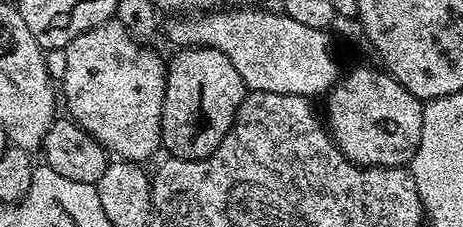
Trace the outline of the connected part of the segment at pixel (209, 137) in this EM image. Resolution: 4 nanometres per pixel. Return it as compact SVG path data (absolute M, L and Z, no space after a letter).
M184 48L167 65L167 86L163 104L164 150L172 157L199 161L208 157L225 139L245 96L245 86L237 67L216 49Z

